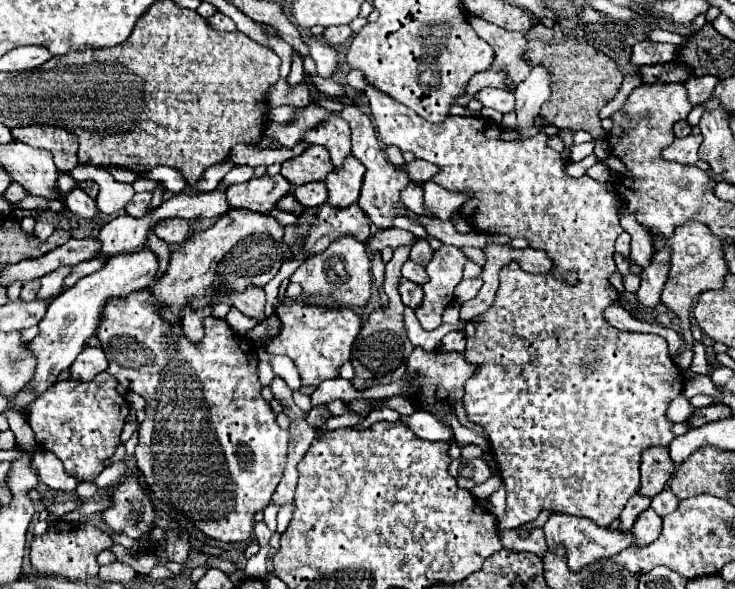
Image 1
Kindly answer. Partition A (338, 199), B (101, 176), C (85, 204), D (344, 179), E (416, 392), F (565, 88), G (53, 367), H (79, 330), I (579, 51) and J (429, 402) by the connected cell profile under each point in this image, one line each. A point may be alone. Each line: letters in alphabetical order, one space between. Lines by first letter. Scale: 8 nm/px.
A D
B
C
E J
F I
G H

